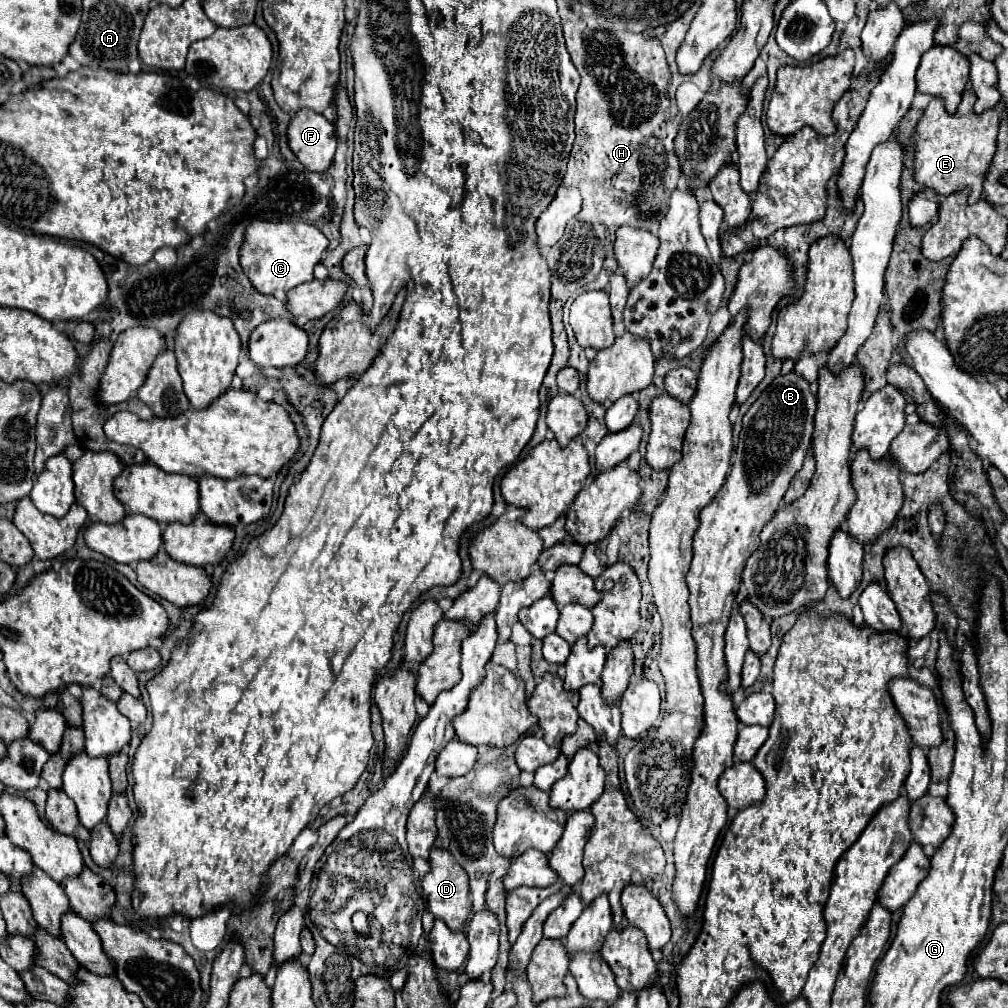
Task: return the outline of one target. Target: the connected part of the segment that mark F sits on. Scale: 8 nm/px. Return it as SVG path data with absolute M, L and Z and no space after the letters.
M299 109L287 129L289 147L297 159L315 173L323 173L333 163L337 149L335 125L311 109Z

